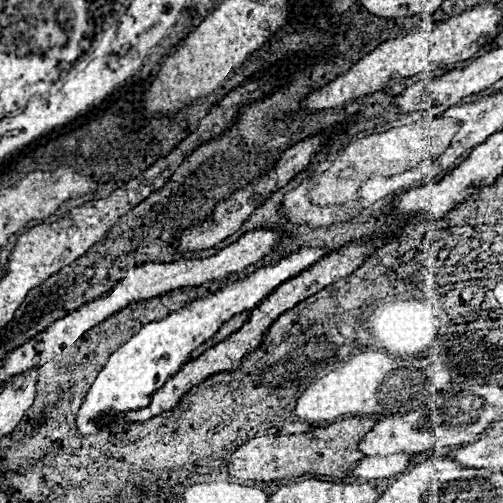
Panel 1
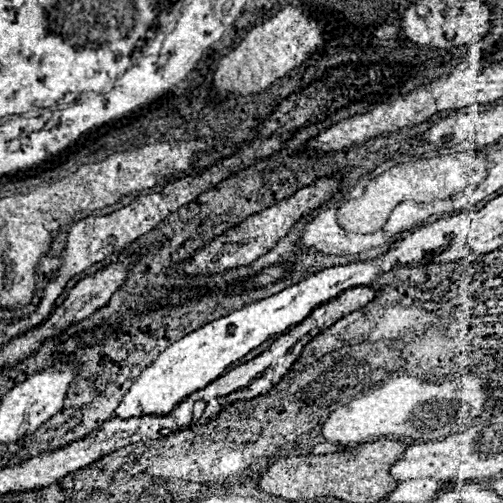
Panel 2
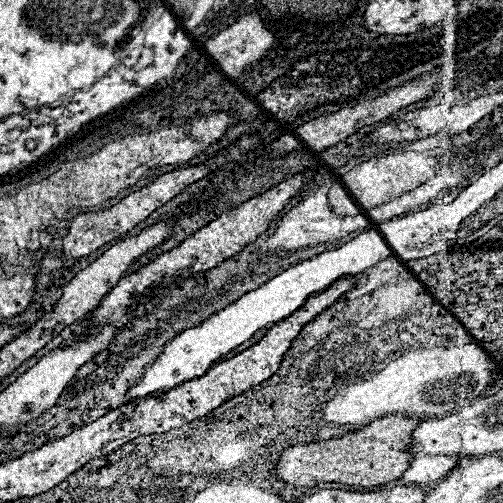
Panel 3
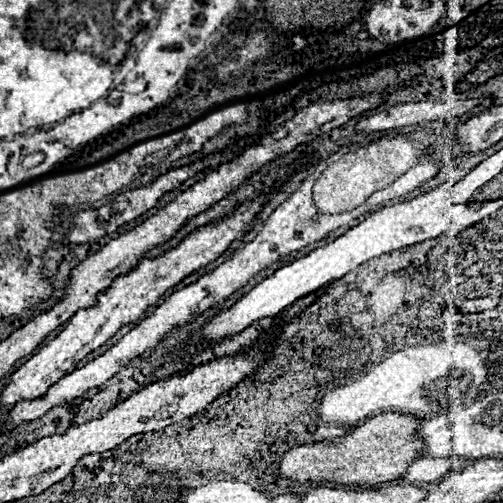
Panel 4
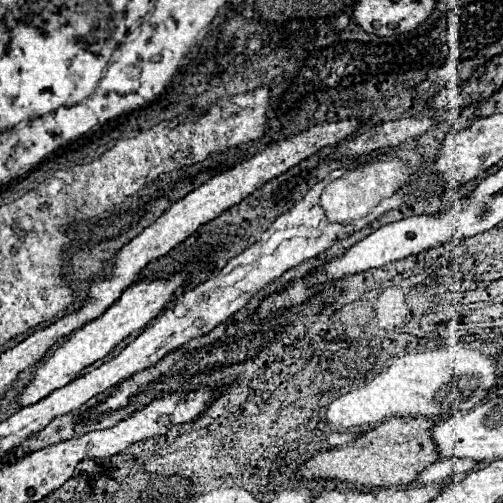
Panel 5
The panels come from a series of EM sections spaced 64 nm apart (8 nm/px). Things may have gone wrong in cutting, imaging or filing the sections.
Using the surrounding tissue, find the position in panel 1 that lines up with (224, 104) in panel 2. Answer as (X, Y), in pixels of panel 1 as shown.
(170, 105)

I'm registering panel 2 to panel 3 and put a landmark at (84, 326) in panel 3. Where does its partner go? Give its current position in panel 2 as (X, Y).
(90, 331)

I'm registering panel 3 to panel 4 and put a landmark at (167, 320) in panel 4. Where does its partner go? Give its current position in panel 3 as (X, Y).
(176, 325)

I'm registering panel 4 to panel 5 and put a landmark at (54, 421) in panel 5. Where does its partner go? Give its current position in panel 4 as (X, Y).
(52, 415)

